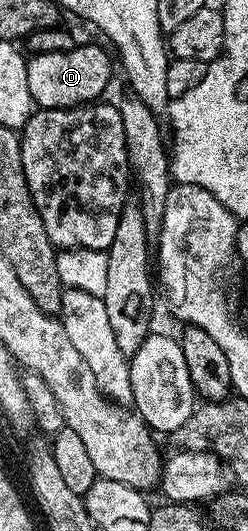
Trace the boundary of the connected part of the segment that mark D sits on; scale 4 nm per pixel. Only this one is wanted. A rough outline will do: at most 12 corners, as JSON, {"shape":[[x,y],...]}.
{"shape":[[101,47],[32,54],[34,104],[102,98],[115,63]]}

